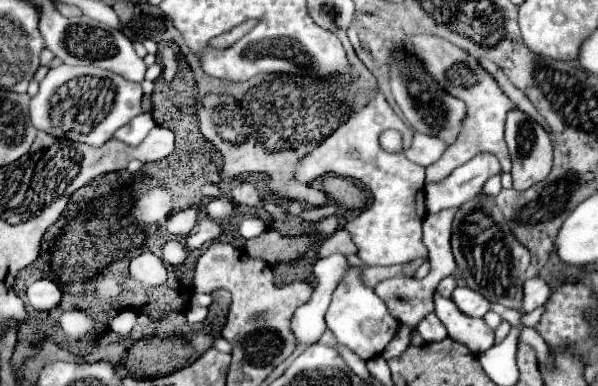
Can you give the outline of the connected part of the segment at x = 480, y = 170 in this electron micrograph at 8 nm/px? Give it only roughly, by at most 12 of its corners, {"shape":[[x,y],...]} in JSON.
{"shape":[[491,153],[475,155],[425,186],[428,214],[459,207],[499,173]]}

